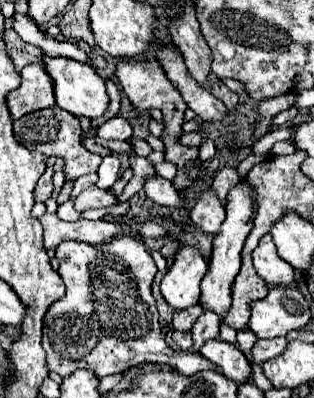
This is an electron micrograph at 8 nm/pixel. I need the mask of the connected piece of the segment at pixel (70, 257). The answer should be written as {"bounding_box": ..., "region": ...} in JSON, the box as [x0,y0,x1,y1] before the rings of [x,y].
{"bounding_box":[42,236,220,378],"region":[[[114,236],[114,240],[108,240],[106,244],[84,244],[84,242],[66,242],[56,248],[56,258],[60,262],[58,274],[66,284],[66,294],[50,304],[46,316],[44,316],[44,334],[42,334],[42,348],[48,354],[48,370],[54,370],[62,378],[68,378],[74,370],[86,368],[92,370],[98,378],[104,378],[108,374],[120,374],[136,364],[142,362],[162,362],[172,366],[174,370],[190,376],[198,370],[216,370],[220,368],[206,360],[198,352],[184,352],[184,350],[172,350],[162,338],[162,330],[158,324],[158,310],[156,302],[152,298],[152,280],[156,274],[156,264],[144,244],[136,240],[134,236]]]}

